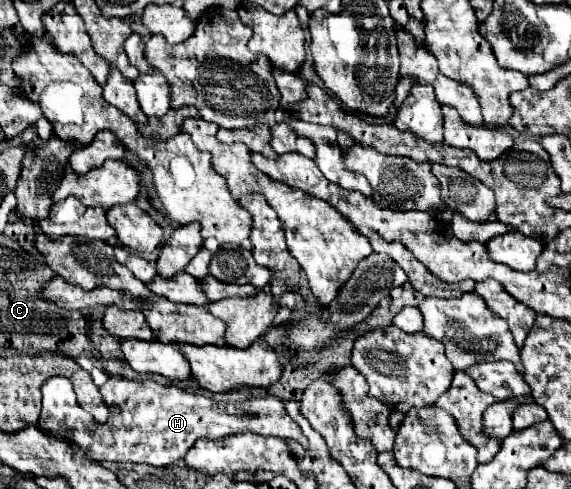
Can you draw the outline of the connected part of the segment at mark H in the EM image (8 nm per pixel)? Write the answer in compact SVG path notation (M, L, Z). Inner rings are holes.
M50 377L44 387L42 387L42 415L40 415L40 427L44 431L54 431L54 433L64 433L68 429L74 431L74 443L86 451L88 459L94 463L110 461L110 463L148 463L152 467L168 467L180 459L186 457L188 449L194 445L196 439L208 437L208 439L222 439L226 435L236 435L240 431L252 431L262 437L280 437L286 441L296 441L302 443L302 447L308 445L308 439L302 435L300 427L294 423L294 419L286 413L286 407L282 399L278 397L264 397L264 399L248 399L244 403L216 403L204 395L188 393L176 385L160 385L156 381L150 383L140 383L140 381L130 381L124 377L110 377L106 385L100 387L100 393L104 397L104 403L110 407L118 407L118 413L114 417L110 415L108 423L96 425L94 419L90 417L88 411L84 411L76 401L74 387L70 379L66 377ZM64 397L70 399L70 405L64 405Z

